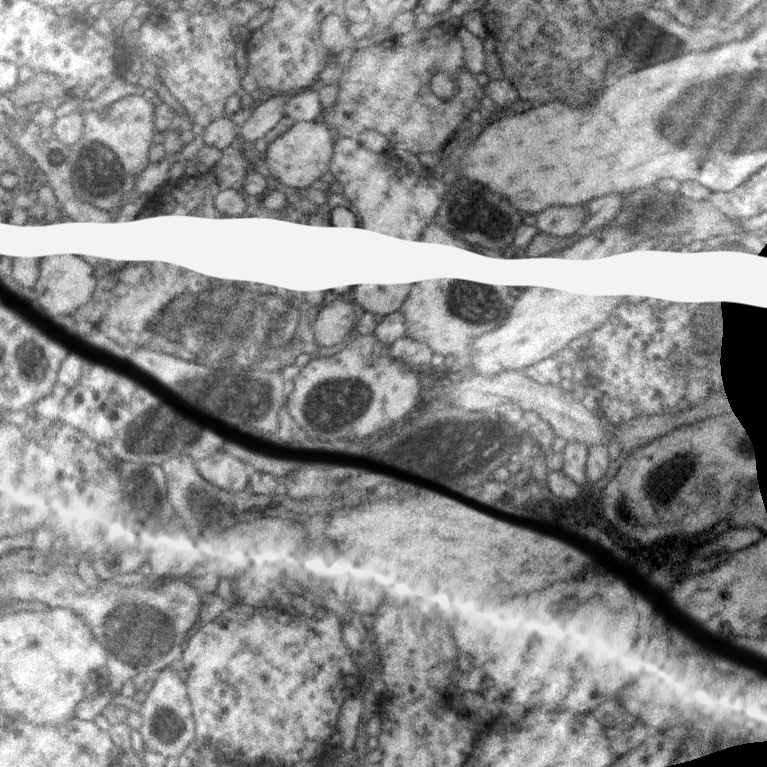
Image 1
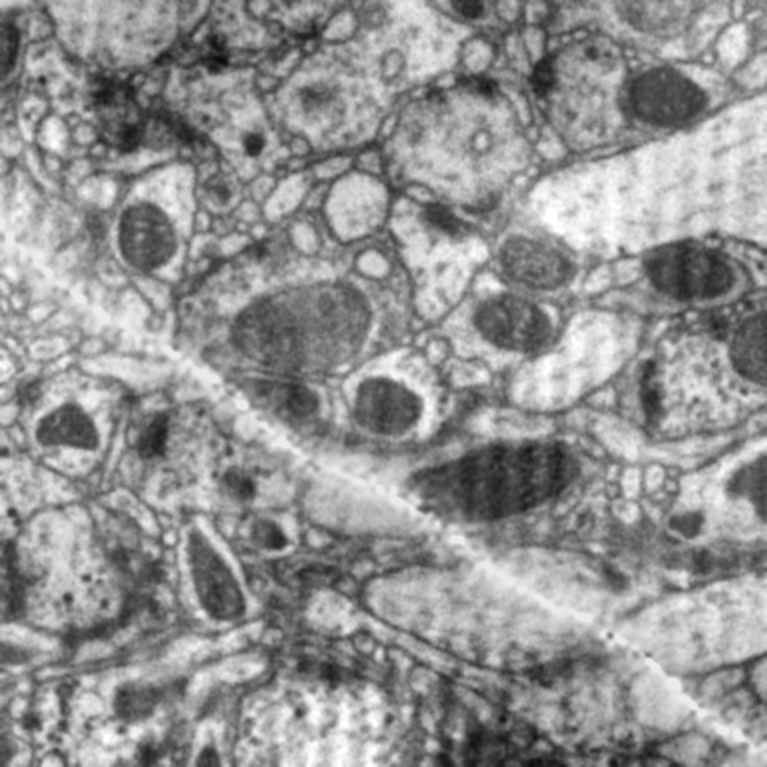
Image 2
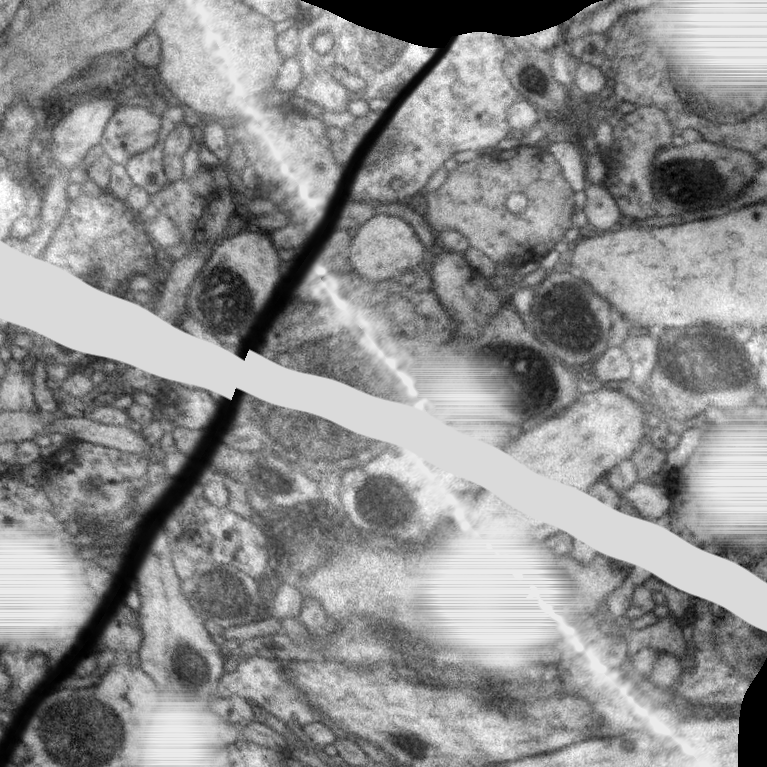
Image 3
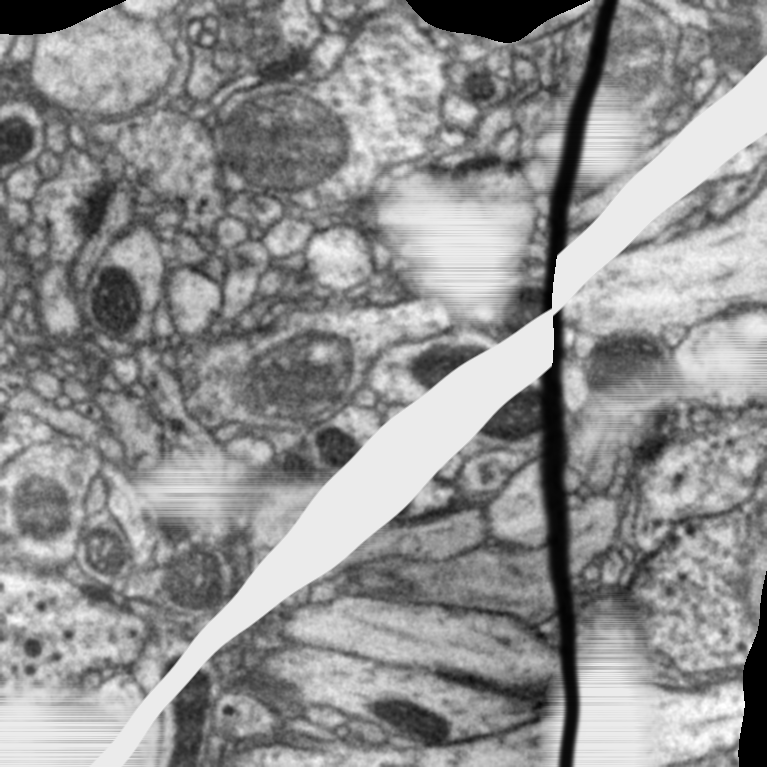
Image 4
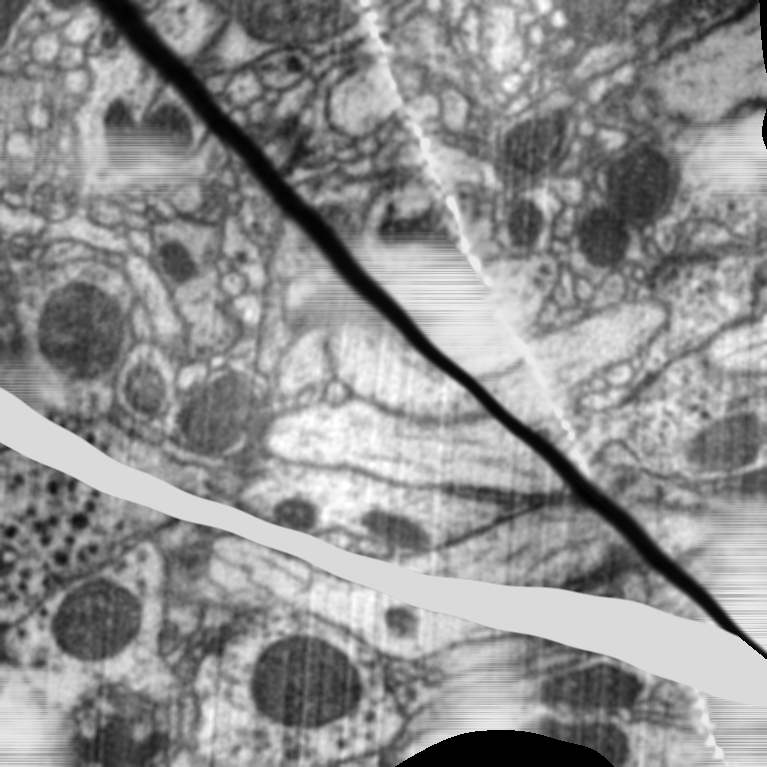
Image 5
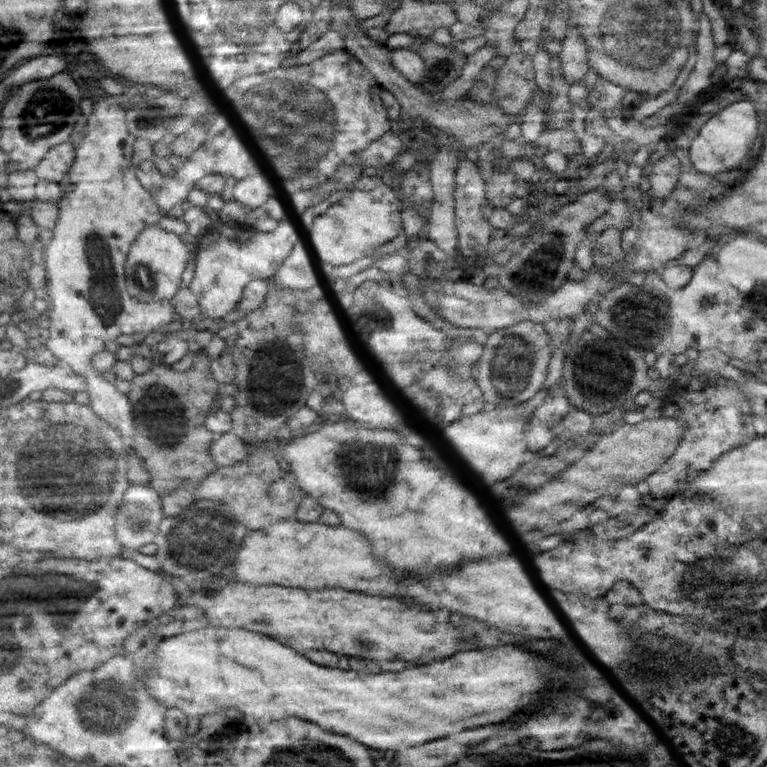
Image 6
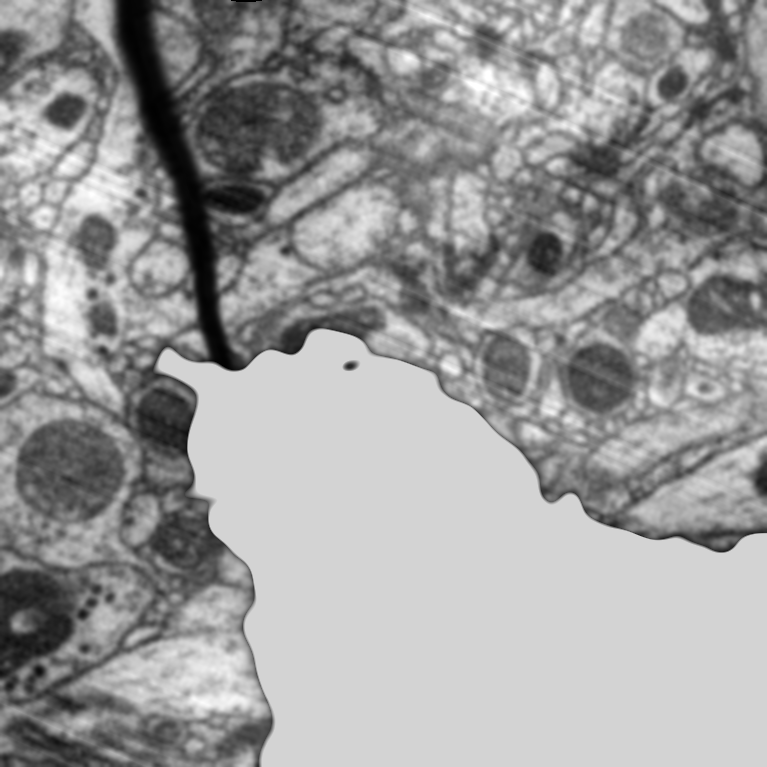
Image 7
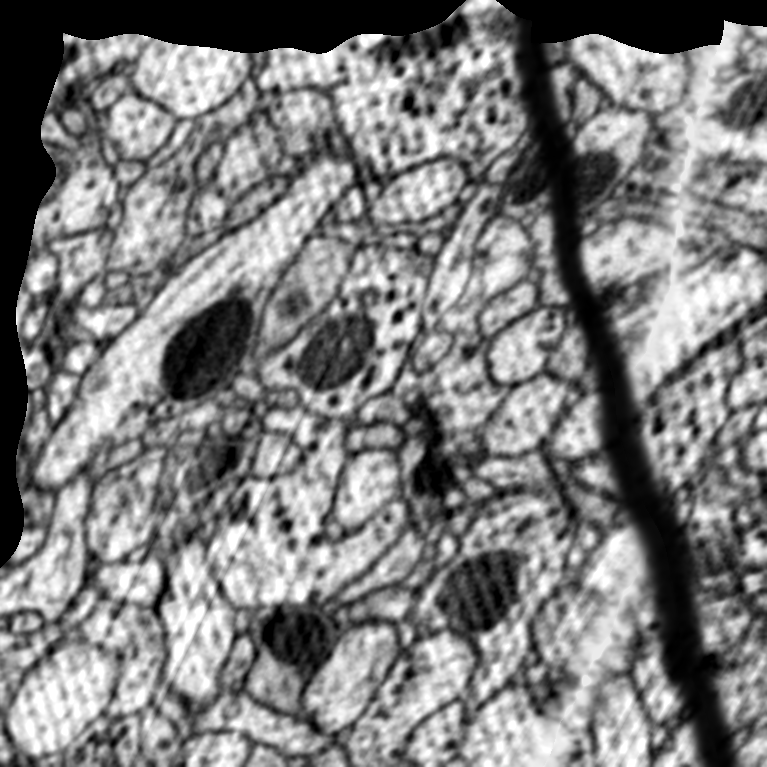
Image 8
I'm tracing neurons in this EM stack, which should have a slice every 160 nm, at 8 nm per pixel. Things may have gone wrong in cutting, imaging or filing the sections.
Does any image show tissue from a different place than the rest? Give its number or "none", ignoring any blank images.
8

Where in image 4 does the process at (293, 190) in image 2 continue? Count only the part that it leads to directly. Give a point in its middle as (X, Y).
(245, 265)

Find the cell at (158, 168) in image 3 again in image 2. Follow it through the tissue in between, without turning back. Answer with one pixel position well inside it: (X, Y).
(55, 136)

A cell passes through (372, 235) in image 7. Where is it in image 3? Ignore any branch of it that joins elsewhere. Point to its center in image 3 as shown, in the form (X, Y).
(385, 250)

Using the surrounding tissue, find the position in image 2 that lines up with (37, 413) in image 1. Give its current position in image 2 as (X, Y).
(99, 484)

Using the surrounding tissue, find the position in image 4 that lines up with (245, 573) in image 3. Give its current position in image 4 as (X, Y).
(226, 552)

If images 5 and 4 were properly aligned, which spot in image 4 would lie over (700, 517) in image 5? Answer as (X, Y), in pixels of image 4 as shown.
(694, 711)

